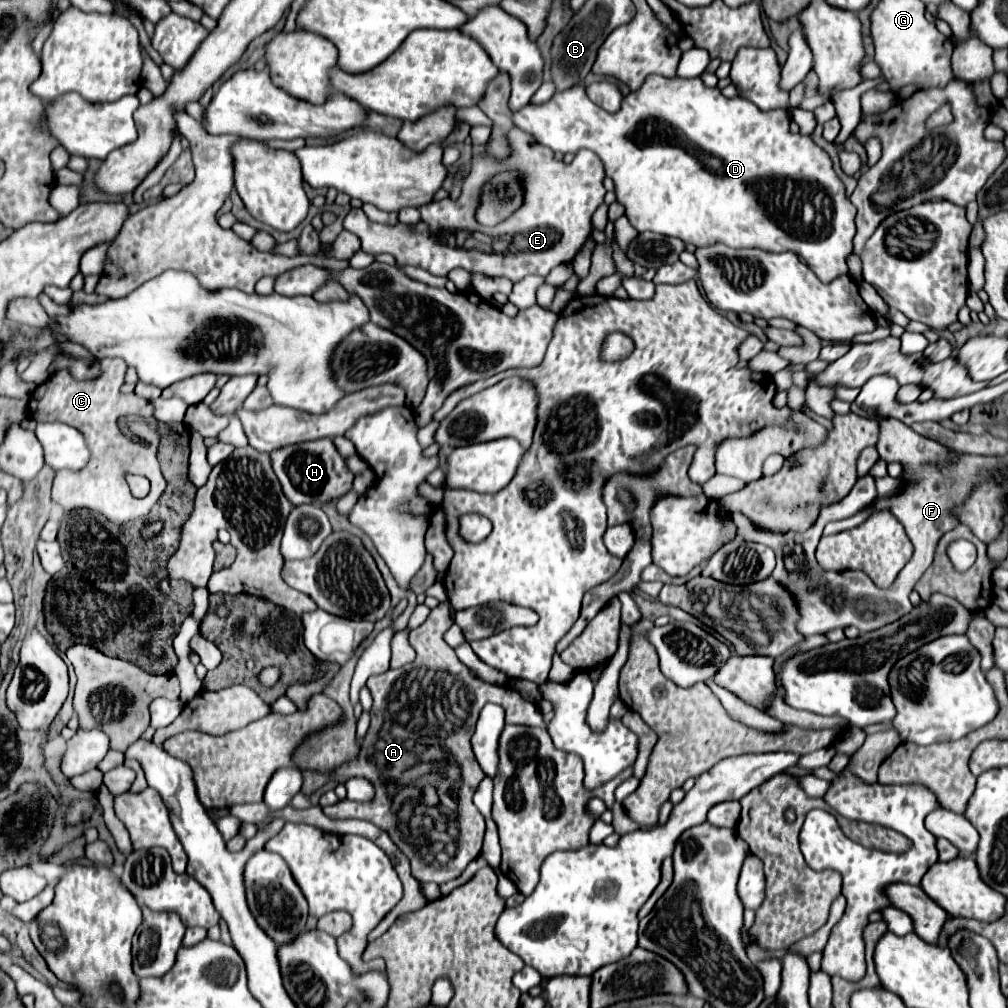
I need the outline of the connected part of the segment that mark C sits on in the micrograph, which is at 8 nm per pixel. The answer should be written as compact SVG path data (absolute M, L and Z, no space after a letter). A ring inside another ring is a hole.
M102 359L102 377L96 381L76 381L68 371L54 373L42 387L38 387L30 399L30 415L36 421L60 421L76 427L90 449L88 467L80 471L56 471L52 499L66 511L76 507L86 507L102 513L108 521L122 525L126 521L146 517L152 505L162 495L166 481L160 473L160 463L156 459L156 449L146 443L136 443L120 433L116 421L124 415L152 417L152 403L140 399L138 395L122 395L120 387L124 383L128 365L122 359ZM124 473L146 475L150 479L150 493L144 499L132 497Z

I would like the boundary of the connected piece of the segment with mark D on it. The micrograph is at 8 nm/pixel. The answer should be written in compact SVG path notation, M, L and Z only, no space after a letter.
M650 75L644 85L638 91L632 91L630 95L626 95L622 99L622 109L618 113L608 113L600 107L596 107L596 103L592 103L586 95L586 87L572 87L564 93L556 93L550 101L542 103L542 105L528 105L520 111L516 111L512 115L514 127L532 133L542 145L550 147L552 151L560 151L560 153L578 153L580 149L590 149L594 151L602 163L604 163L604 171L608 177L612 177L614 181L614 193L616 193L616 201L620 205L624 205L626 209L626 217L632 223L632 227L642 233L642 231L654 231L660 235L668 235L668 237L678 237L684 243L692 243L696 247L708 247L712 243L724 243L732 249L744 249L744 247L756 247L756 249L764 249L764 251L772 251L772 253L782 253L782 251L792 251L800 257L802 263L806 263L816 277L822 283L830 283L832 279L848 273L848 265L846 259L852 253L852 237L856 233L856 225L854 225L854 217L856 217L856 207L848 201L846 193L844 193L844 183L838 179L838 175L834 173L832 161L828 157L828 153L818 147L810 137L804 135L792 135L788 125L790 125L790 117L786 109L774 109L774 111L760 111L752 101L742 99L742 97L734 97L734 99L726 99L718 87L710 89L702 83L700 77L696 79L682 79L680 77L680 85L676 79L666 79L666 87L664 87L664 79L660 75Z

